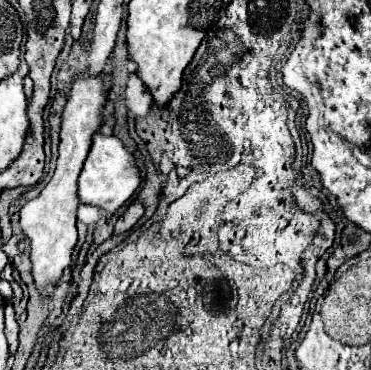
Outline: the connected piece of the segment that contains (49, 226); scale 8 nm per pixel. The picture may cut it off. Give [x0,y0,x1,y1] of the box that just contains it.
[20,73,106,297]

